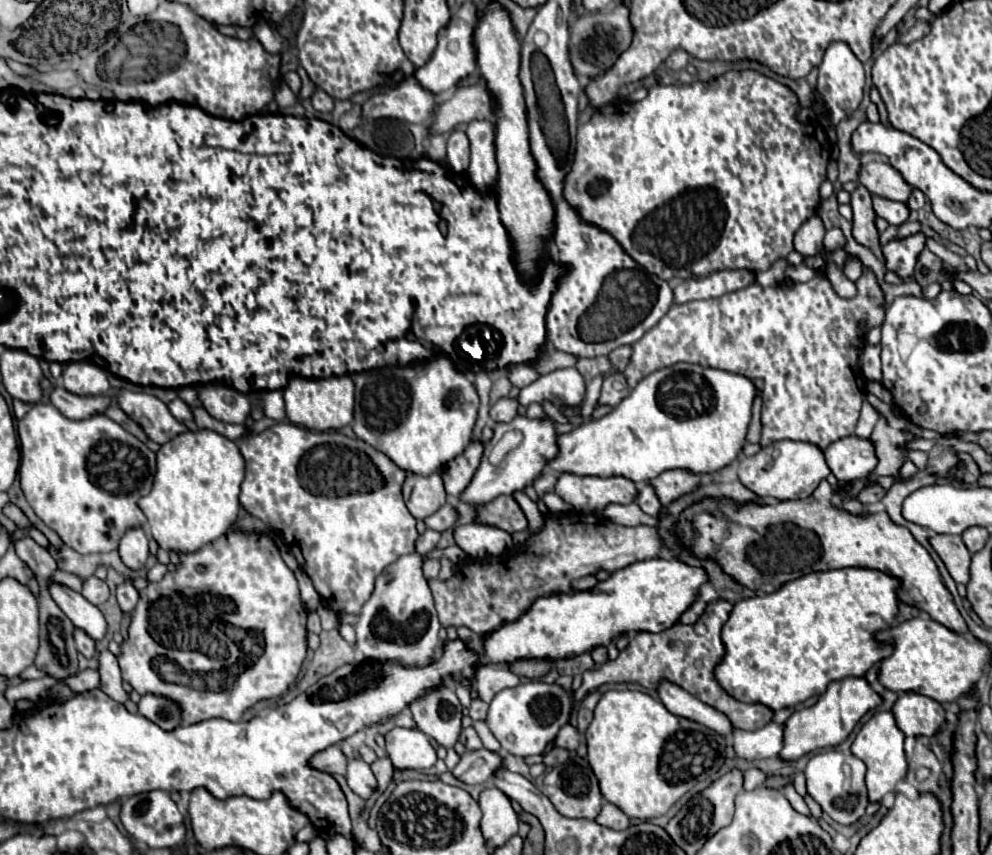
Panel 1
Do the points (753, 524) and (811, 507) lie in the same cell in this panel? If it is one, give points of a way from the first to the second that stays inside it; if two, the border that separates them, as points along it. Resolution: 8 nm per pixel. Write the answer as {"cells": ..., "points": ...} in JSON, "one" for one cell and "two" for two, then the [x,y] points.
{"cells":"one","points":[[781,514]]}

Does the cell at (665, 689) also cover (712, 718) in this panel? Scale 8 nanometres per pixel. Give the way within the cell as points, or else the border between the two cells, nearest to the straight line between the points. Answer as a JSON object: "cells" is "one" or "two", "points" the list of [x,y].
{"cells":"one","points":[[665,696],[684,706],[699,709]]}

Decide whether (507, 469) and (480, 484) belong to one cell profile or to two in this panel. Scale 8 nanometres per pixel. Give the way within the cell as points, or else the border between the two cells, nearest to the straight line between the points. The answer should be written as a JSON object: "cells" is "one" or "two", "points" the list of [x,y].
{"cells":"one","points":[[489,488]]}

